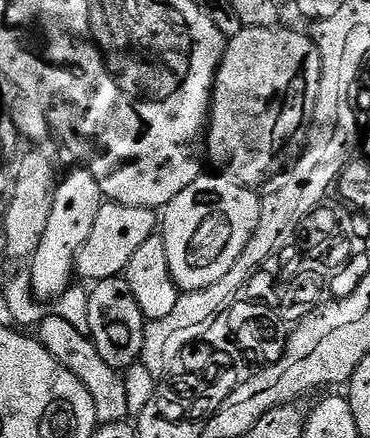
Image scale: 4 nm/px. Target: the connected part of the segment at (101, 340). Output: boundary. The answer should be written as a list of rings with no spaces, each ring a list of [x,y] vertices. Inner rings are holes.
[[[124,276],[112,277],[96,282],[88,290],[87,318],[90,323],[88,336],[92,338],[103,361],[113,369],[125,371],[141,360],[144,345],[145,316],[139,311],[139,303],[135,303],[135,295],[131,295],[131,287]]]

